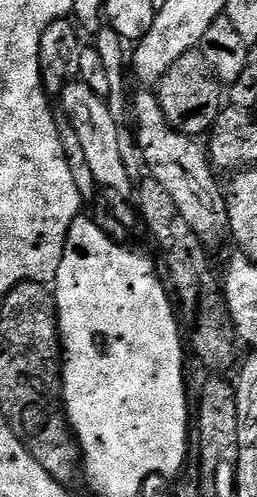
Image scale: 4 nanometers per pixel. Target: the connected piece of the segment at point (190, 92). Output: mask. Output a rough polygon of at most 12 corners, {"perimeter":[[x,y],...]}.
{"perimeter":[[200,49],[167,69],[155,94],[170,125],[204,136],[223,84]]}

